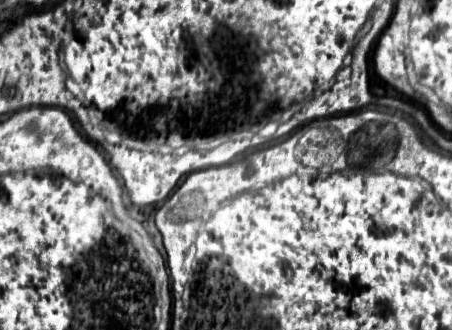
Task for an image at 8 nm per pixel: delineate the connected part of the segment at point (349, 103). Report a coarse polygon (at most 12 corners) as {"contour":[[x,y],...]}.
{"contour":[[378,25],[356,43],[352,65],[338,73],[336,113],[362,109],[374,99],[368,61]]}

